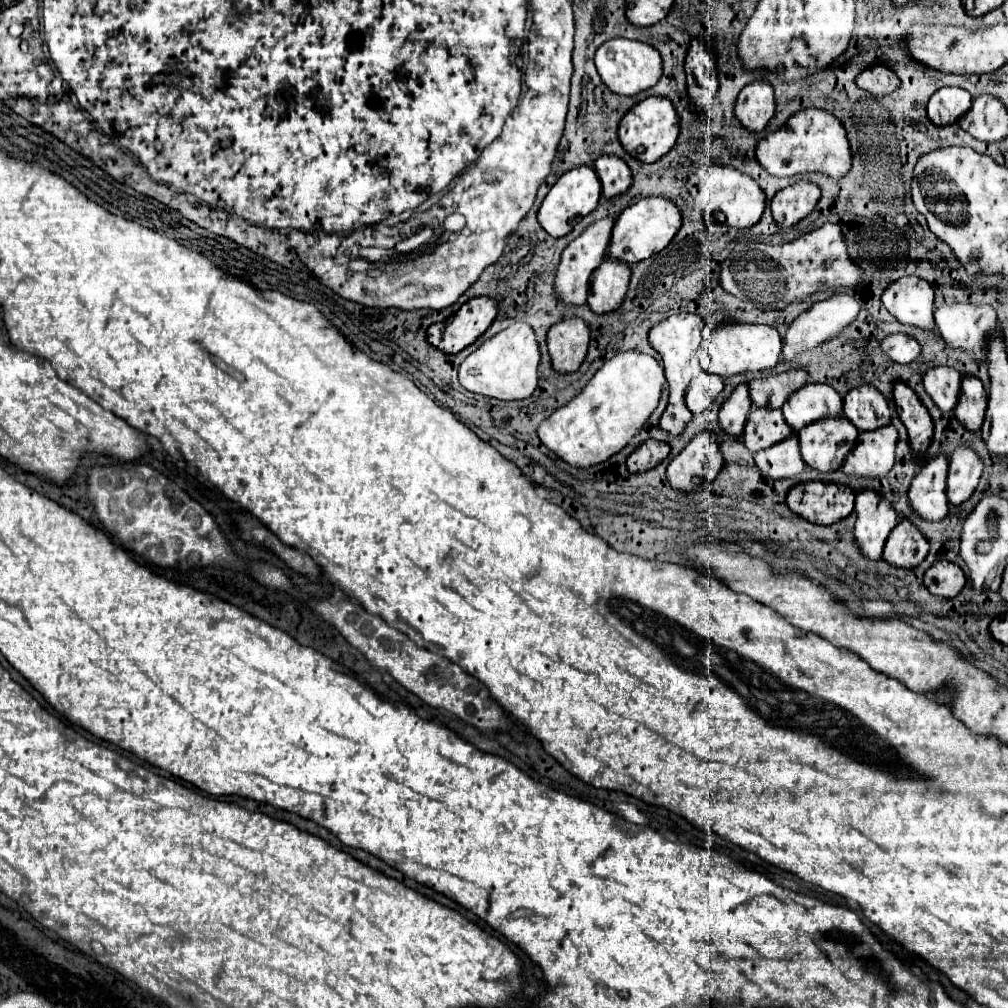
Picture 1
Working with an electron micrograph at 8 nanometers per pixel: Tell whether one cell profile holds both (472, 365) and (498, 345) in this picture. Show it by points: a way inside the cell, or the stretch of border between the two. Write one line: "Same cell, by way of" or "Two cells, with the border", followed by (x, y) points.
Same cell, by way of (484, 357)

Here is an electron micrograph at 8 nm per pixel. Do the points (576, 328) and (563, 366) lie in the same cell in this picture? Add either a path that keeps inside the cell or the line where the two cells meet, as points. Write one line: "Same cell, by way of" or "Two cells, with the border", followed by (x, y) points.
Same cell, by way of (564, 366)

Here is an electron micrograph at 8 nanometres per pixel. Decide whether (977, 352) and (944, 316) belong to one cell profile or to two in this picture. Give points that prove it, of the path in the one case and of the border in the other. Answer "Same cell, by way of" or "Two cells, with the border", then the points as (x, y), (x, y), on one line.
Same cell, by way of (974, 333)

